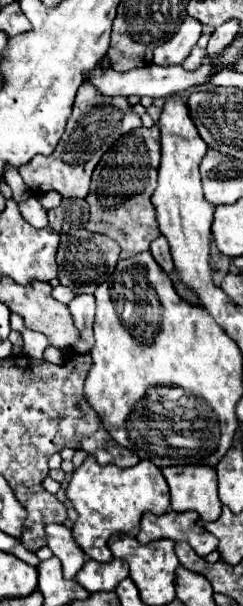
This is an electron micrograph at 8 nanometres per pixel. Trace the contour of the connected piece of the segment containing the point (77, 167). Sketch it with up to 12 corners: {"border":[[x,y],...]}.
{"border":[[76,95],[56,151],[20,167],[36,193],[88,195],[92,171],[140,125],[126,97]]}

